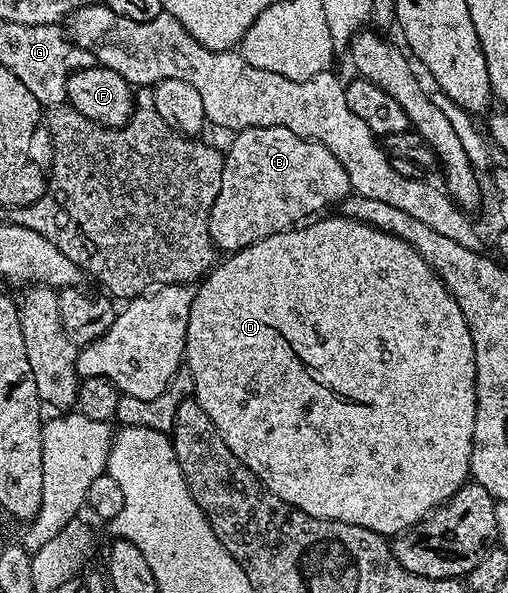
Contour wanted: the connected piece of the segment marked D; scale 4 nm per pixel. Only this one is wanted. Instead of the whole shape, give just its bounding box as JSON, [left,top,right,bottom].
[185,217,477,536]

